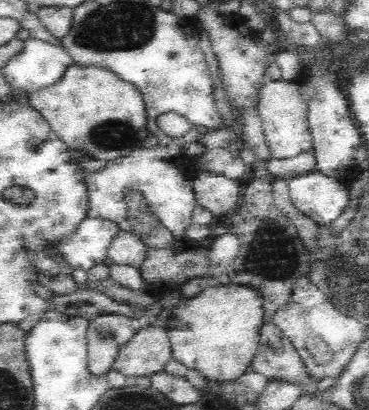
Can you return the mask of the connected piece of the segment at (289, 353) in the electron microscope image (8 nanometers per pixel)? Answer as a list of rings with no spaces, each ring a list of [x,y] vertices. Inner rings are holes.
[[[273,321],[262,325],[259,344],[261,351],[255,354],[249,369],[261,373],[270,380],[303,386],[303,390],[307,392],[317,390],[319,379],[309,375],[308,369],[297,353],[295,346]],[[273,335],[279,337],[279,341],[283,343],[283,347],[281,347],[283,351],[280,353],[270,351],[269,341]]]

